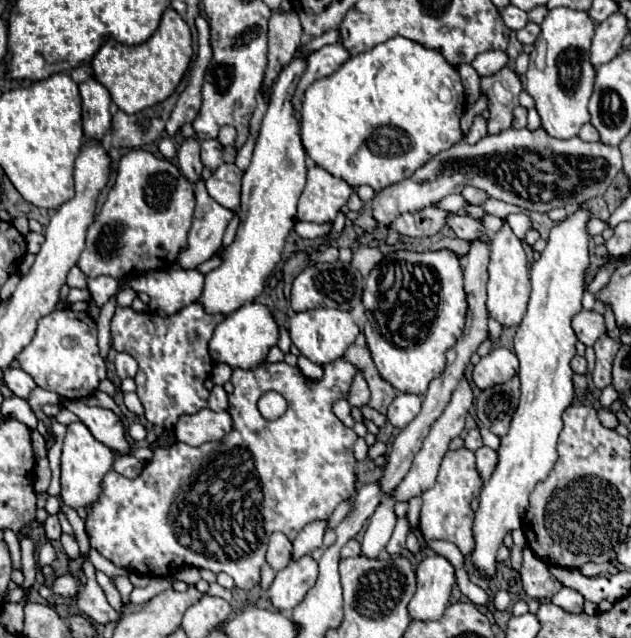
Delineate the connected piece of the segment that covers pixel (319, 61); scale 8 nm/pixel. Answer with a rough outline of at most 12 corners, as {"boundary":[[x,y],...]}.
{"boundary":[[323,46],[307,58],[293,104],[313,80],[333,74],[347,58],[347,48]]}

